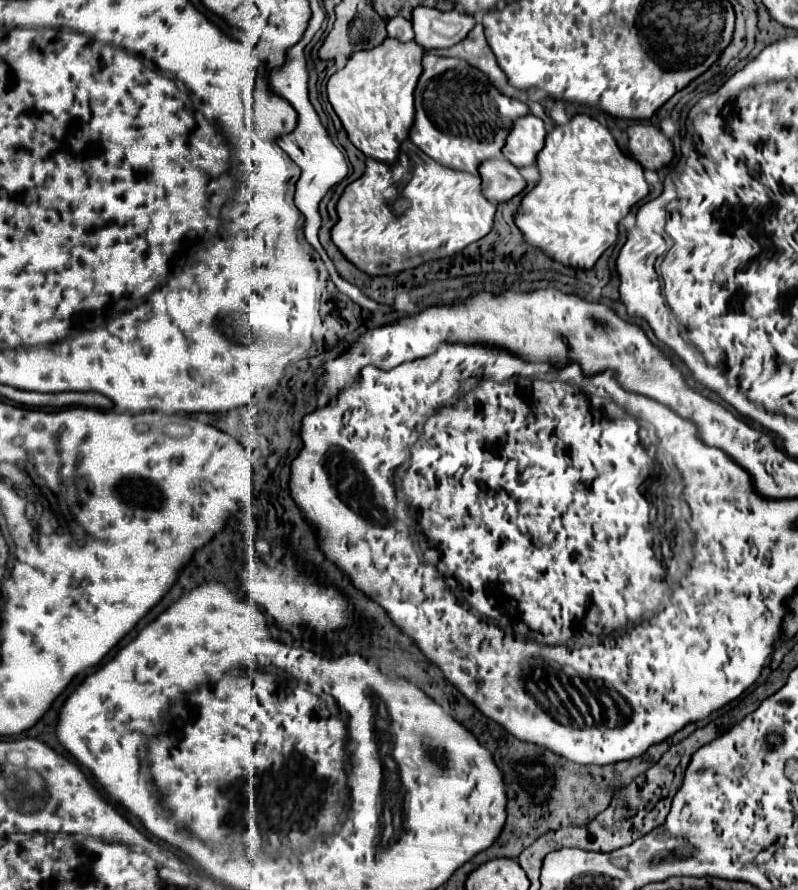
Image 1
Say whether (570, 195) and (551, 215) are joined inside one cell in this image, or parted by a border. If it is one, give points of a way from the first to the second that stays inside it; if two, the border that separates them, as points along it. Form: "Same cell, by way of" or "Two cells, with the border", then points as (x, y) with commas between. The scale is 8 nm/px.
Same cell, by way of (561, 204)

